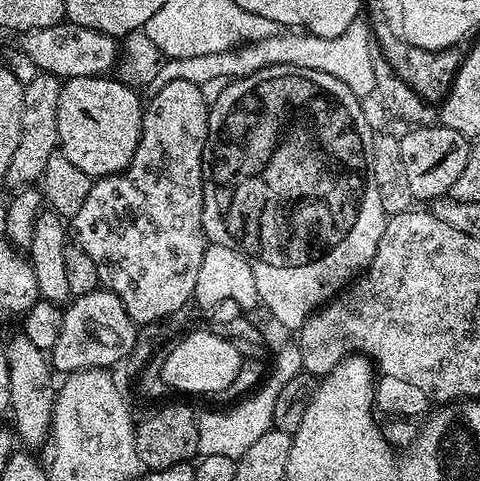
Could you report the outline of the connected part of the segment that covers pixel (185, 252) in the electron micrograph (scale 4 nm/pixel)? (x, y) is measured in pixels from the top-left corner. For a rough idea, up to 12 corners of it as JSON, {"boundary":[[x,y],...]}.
{"boundary":[[201,87],[144,103],[71,234],[138,327],[189,306],[207,245]]}

